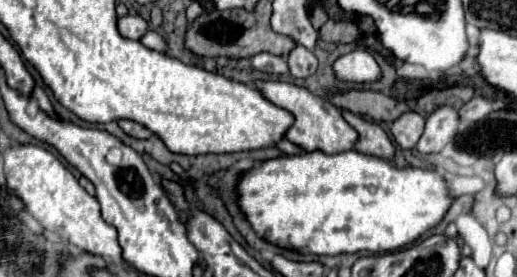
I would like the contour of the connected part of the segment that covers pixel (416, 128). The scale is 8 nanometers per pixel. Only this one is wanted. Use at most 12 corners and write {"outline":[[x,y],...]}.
{"outline":[[404,113],[392,123],[402,149],[414,149],[422,131],[420,113]]}

